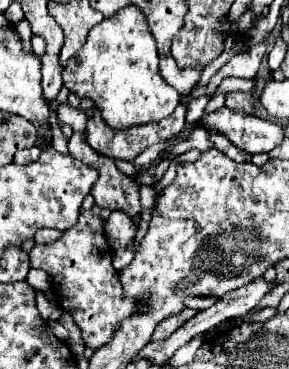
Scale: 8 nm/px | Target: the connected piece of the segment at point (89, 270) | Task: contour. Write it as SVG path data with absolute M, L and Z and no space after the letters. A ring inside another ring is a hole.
M82 211L80 219L94 219L76 223L74 229L64 231L58 243L34 245L30 251L30 267L44 269L52 275L52 289L58 305L70 311L74 323L82 331L82 339L88 347L98 349L110 341L114 327L134 313L134 303L122 297L122 285L118 283L118 271L112 265L112 249L102 233L102 219L92 211Z

